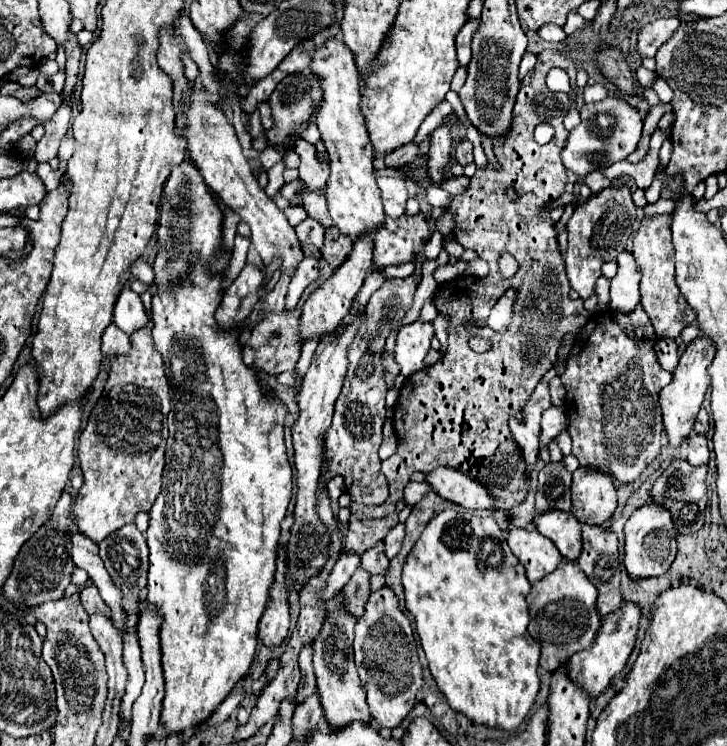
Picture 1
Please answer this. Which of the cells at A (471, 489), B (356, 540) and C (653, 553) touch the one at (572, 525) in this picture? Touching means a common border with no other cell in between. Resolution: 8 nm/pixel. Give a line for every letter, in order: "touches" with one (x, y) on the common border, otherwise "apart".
A: apart
B: apart
C: apart

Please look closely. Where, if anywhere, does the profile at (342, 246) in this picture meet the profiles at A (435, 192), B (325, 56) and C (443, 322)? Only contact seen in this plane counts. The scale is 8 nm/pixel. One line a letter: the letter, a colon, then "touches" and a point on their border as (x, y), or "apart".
A: apart
B: touches (342, 233)
C: apart

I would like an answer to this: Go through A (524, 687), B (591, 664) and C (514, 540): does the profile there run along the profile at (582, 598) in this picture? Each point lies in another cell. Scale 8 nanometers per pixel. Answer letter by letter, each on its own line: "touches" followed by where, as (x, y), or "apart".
A: touches (528, 625)
B: touches (589, 646)
C: touches (549, 572)

